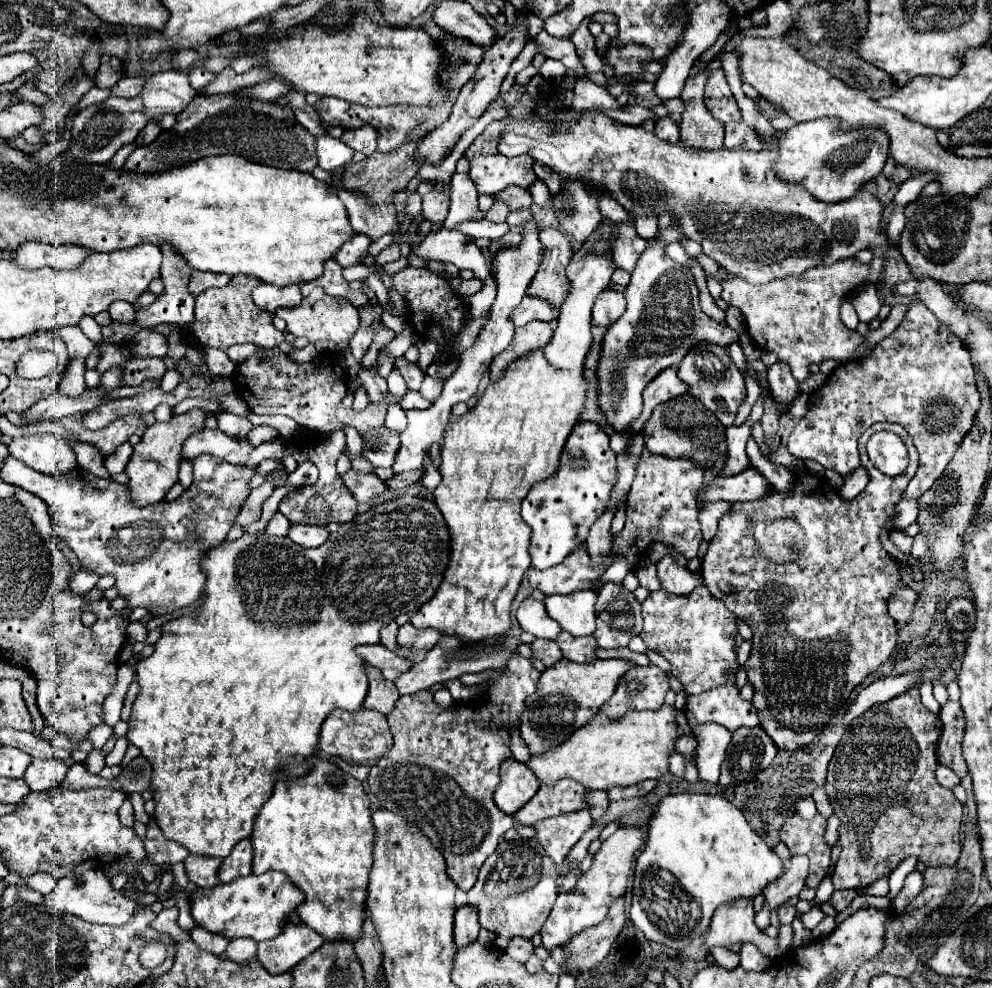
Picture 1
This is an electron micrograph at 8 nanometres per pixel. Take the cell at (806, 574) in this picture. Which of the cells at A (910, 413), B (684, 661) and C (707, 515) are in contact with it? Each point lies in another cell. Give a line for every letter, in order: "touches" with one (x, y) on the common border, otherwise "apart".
A: touches (912, 442)
B: touches (719, 599)
C: touches (718, 522)

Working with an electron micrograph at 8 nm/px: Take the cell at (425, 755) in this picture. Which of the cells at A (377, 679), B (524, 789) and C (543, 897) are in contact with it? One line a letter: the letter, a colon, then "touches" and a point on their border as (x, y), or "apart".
A: touches (395, 705)
B: touches (497, 786)
C: touches (483, 864)

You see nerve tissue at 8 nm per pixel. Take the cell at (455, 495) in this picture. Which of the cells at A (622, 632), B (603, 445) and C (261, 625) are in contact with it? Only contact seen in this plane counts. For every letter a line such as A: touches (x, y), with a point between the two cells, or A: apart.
A: apart
B: touches (534, 486)
C: touches (450, 553)

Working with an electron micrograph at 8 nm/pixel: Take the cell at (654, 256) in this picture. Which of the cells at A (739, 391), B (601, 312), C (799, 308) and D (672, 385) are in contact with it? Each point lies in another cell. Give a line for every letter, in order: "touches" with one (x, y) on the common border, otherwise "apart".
A: touches (695, 346)
B: touches (623, 312)
C: touches (752, 341)
D: touches (643, 390)

